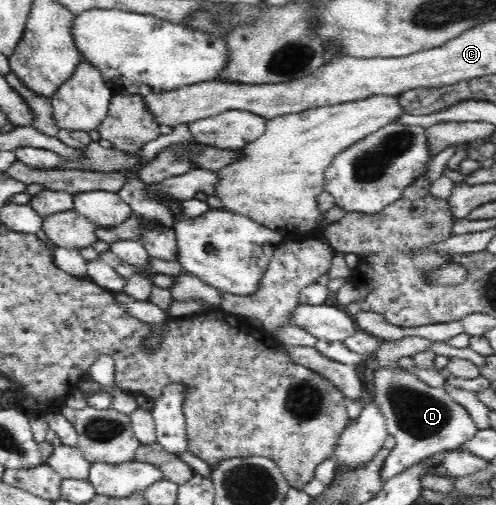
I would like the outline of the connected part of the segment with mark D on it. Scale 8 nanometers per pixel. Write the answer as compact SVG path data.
M377 368L373 394L373 402L387 420L388 435L396 440L395 448L383 463L383 482L395 478L439 451L463 448L480 431L469 411L455 402L444 388L427 385L410 371Z

